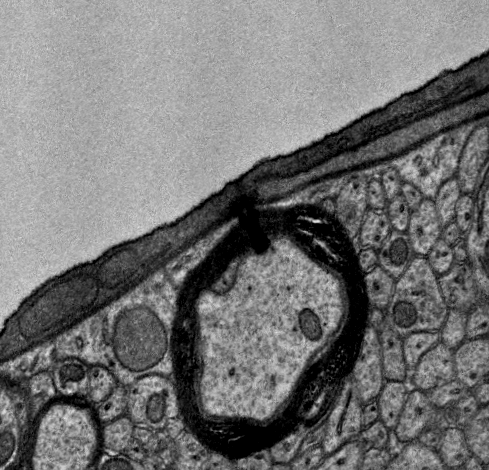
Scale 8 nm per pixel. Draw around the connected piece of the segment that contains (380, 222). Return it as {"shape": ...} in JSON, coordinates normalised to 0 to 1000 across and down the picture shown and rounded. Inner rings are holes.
{"shape":[[[755,443],[738,479],[728,528],[773,532],[800,489],[800,474],[789,449],[767,449]]]}

